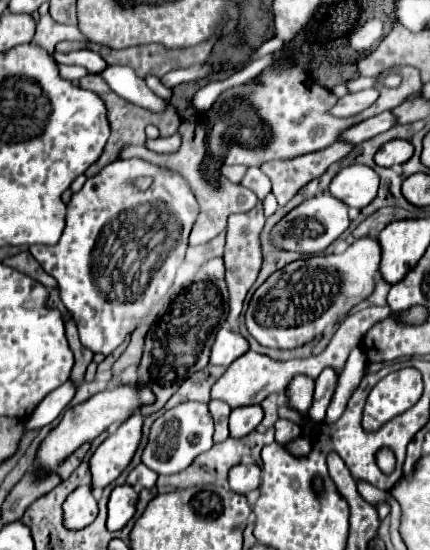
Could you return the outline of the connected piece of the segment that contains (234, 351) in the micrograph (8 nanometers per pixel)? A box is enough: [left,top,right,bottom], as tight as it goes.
[210,326,248,366]

